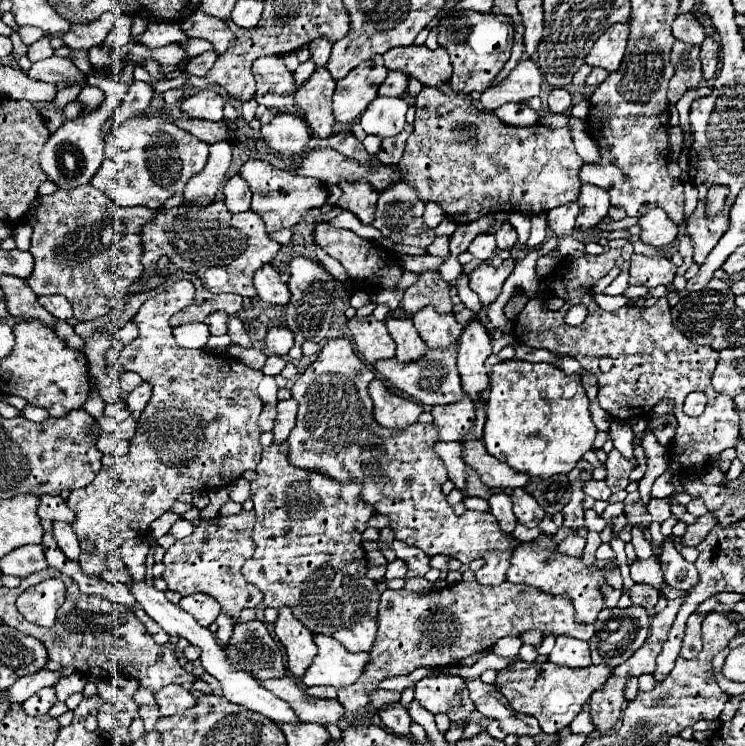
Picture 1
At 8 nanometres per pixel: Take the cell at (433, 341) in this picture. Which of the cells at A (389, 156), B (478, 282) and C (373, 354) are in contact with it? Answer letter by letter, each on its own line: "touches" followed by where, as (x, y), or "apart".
A: apart
B: apart
C: apart

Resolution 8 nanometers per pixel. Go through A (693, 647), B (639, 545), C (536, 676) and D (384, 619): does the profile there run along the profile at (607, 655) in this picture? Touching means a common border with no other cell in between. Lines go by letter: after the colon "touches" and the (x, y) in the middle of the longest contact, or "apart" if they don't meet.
A: apart
B: apart
C: touches (603, 663)
D: touches (594, 632)

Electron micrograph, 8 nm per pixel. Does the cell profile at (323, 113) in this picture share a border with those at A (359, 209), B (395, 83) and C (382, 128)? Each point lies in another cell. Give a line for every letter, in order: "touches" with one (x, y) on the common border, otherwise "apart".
A: apart
B: apart
C: apart

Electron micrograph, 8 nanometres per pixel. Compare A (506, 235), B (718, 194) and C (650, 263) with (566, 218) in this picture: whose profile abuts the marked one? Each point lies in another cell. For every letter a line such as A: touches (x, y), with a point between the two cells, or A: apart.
A: apart
B: apart
C: apart

